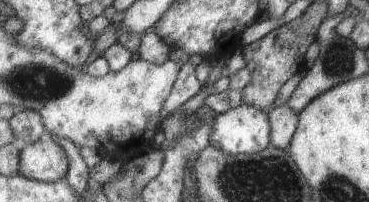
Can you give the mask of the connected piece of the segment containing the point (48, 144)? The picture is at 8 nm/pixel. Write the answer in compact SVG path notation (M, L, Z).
M52 137L22 147L20 153L22 153L20 175L28 179L42 183L58 183L66 179L70 173L70 155Z

